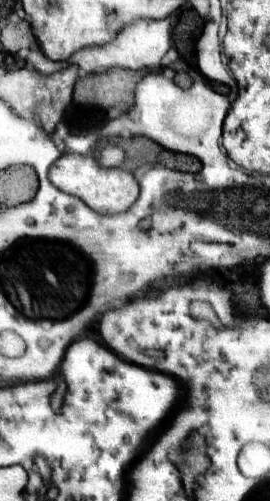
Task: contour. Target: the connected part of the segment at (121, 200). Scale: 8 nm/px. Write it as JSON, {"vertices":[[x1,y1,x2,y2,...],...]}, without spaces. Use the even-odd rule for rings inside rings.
{"vertices":[[74,152,62,154,52,164,50,180,56,188,64,190,66,194,78,196,94,212,100,212,100,214,124,212,134,204,134,200,138,196,138,182,134,180,132,172,122,170,122,168,104,168,98,164,98,160,94,156,84,156,84,154,74,154]]}

